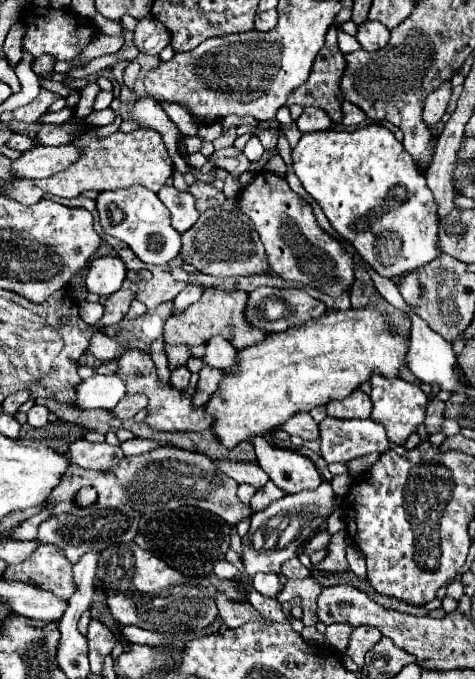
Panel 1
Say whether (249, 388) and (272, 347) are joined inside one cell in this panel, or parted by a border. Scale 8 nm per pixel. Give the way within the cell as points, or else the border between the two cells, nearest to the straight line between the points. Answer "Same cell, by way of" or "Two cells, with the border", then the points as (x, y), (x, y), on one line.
Same cell, by way of (249, 379)

